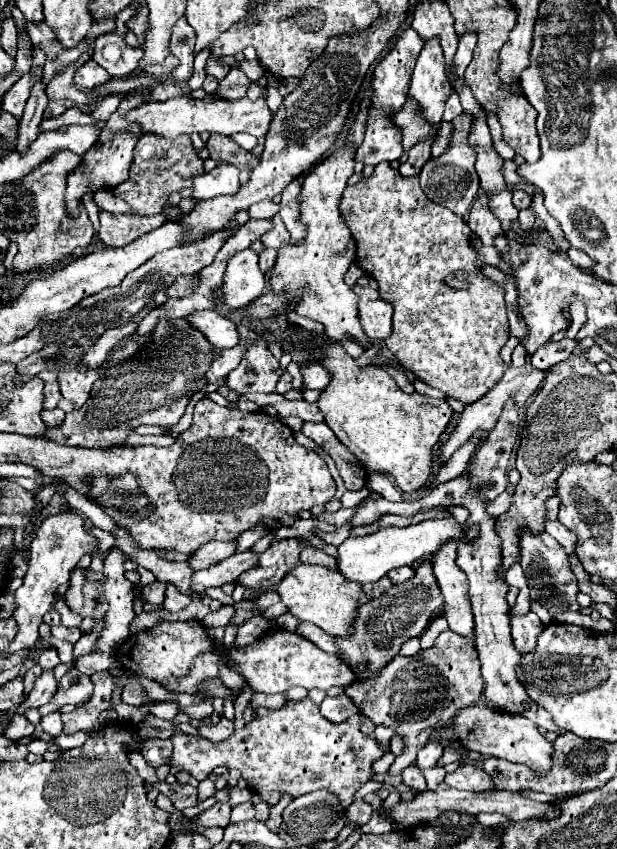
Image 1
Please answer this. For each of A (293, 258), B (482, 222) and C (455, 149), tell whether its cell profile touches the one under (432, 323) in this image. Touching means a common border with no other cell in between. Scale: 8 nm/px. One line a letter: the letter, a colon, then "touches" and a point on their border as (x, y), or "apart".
A: touches (347, 225)
B: touches (469, 226)
C: touches (436, 202)

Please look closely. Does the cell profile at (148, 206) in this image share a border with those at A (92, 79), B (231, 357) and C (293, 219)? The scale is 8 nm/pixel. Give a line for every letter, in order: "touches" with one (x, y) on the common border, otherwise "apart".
A: apart
B: apart
C: apart

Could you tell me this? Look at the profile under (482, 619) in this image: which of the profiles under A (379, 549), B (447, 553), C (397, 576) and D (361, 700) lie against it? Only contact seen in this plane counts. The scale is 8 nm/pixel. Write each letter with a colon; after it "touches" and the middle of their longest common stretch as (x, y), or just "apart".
A: touches (474, 538)
B: touches (468, 590)
C: apart
D: touches (481, 667)

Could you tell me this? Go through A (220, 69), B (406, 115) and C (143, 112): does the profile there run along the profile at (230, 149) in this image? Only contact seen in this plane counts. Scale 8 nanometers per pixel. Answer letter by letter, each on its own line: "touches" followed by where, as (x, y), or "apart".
A: apart
B: apart
C: touches (220, 134)

